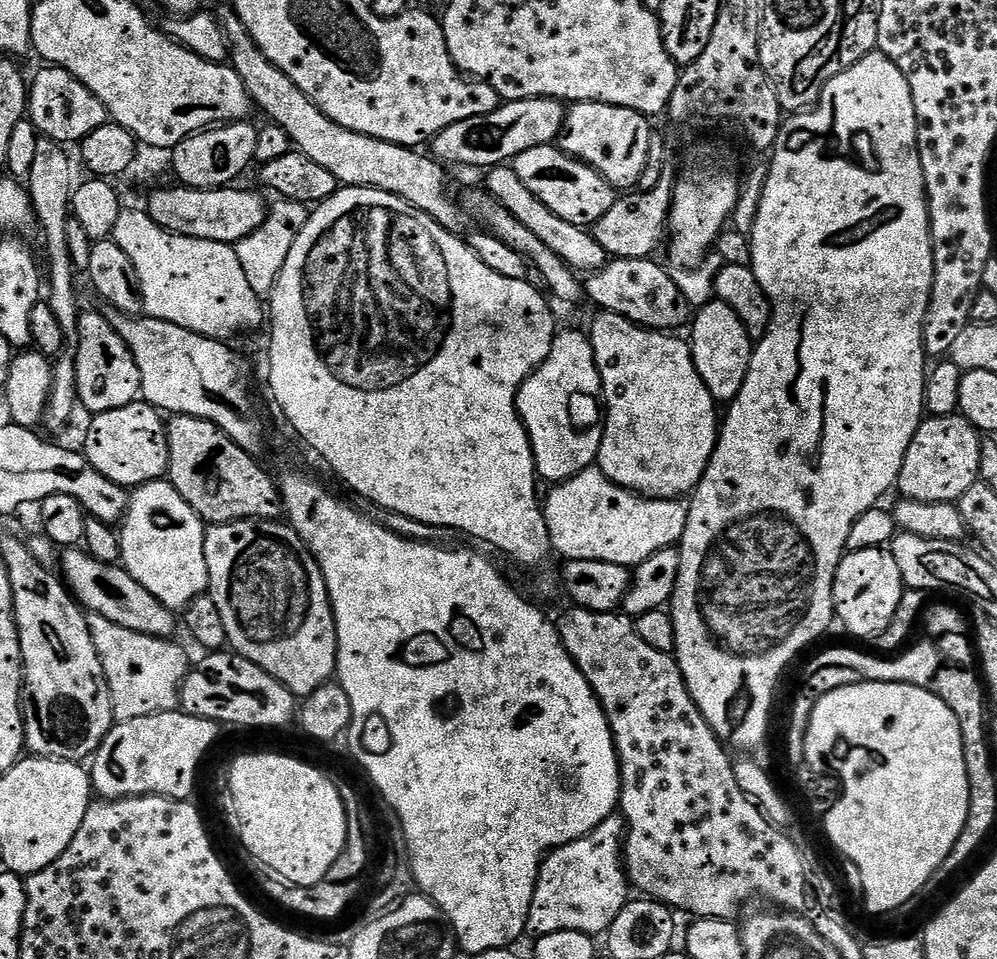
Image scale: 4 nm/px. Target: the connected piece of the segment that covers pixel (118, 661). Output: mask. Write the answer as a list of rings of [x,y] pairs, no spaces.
[[[94,615],[88,616],[88,629],[94,638],[94,646],[98,650],[108,679],[112,695],[112,715],[117,721],[142,718],[155,712],[171,712],[179,705],[180,684],[188,672],[190,659],[188,660],[187,654],[175,644],[175,639],[138,634],[134,630],[126,630],[106,618]]]

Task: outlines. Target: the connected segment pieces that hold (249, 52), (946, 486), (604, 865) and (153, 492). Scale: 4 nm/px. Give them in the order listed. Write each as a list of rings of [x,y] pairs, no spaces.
[[[228,10],[222,16],[222,27],[230,45],[231,67],[236,69],[238,78],[242,78],[248,97],[259,111],[261,108],[269,116],[273,125],[286,130],[295,151],[330,171],[340,186],[377,188],[386,194],[394,194],[422,210],[422,214],[434,218],[434,222],[441,224],[447,232],[463,233],[466,217],[457,197],[448,193],[448,180],[444,177],[446,168],[441,161],[428,154],[423,156],[420,153],[423,151],[416,148],[370,138],[338,126],[338,122],[326,118],[326,114],[322,114],[322,110],[318,110],[318,106],[314,106],[314,102],[310,102],[310,98],[278,70],[278,66],[268,61],[235,11]]]
[[[928,416],[921,420],[906,458],[898,481],[899,495],[905,500],[950,504],[959,502],[962,494],[970,490],[980,480],[980,441],[981,433],[966,417]]]
[[[613,814],[590,834],[578,838],[545,856],[536,879],[527,931],[539,938],[562,930],[584,932],[596,938],[608,927],[630,899],[630,885],[624,874],[622,845],[626,835],[623,815]]]
[[[167,479],[142,484],[128,497],[128,510],[118,528],[119,563],[162,606],[183,610],[194,598],[208,592],[204,549],[205,521]]]

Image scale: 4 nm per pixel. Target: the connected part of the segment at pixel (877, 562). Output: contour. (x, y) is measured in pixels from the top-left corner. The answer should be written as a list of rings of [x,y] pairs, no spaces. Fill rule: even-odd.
[[[871,548],[848,552],[836,568],[836,577],[832,587],[832,607],[835,619],[852,636],[860,640],[871,641],[882,634],[902,602],[906,585],[894,562],[891,551],[884,548]]]

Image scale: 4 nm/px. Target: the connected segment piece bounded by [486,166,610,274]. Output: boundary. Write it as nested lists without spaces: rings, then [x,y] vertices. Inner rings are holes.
[[[512,167],[493,168],[487,173],[487,176],[486,190],[489,194],[499,204],[506,206],[506,210],[510,210],[510,214],[514,214],[514,218],[518,218],[518,222],[522,222],[522,226],[527,226],[538,237],[538,242],[546,242],[546,246],[550,246],[550,250],[554,250],[554,254],[558,254],[558,258],[565,260],[569,268],[580,274],[591,274],[608,263],[610,257],[602,250],[595,235],[587,227],[572,223],[571,219],[564,217],[563,220],[560,212],[550,210],[538,198],[534,198],[534,194],[530,194],[530,190],[526,190],[526,186],[522,186],[518,174]]]

